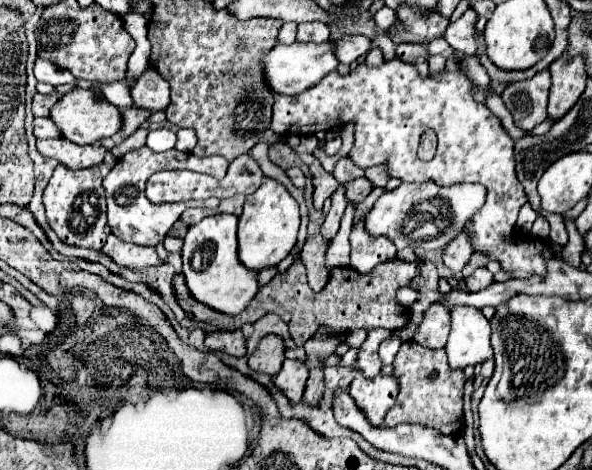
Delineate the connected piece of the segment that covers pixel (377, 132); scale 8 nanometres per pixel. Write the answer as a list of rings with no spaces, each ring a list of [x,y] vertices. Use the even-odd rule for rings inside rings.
[[[395,58],[385,62],[379,68],[367,68],[365,64],[359,64],[347,76],[339,76],[337,72],[331,72],[315,88],[309,88],[307,92],[299,96],[275,96],[271,130],[281,136],[297,134],[297,126],[301,134],[315,134],[319,130],[331,130],[347,122],[355,122],[355,144],[349,156],[363,170],[369,166],[381,164],[385,160],[389,164],[389,174],[395,178],[401,178],[403,182],[431,180],[431,182],[437,182],[439,186],[457,184],[457,182],[483,184],[487,188],[485,206],[471,218],[471,240],[475,244],[475,250],[485,252],[491,260],[499,260],[503,270],[511,272],[511,279],[527,280],[533,275],[545,275],[546,262],[541,258],[545,240],[533,238],[533,236],[517,236],[515,232],[515,220],[517,220],[519,208],[527,202],[523,184],[519,184],[515,176],[515,158],[513,158],[515,142],[507,136],[499,118],[493,116],[485,104],[473,100],[471,82],[459,70],[457,72],[445,70],[441,74],[429,74],[427,78],[421,78],[419,72],[415,72],[415,66]],[[427,128],[433,128],[437,132],[439,146],[437,146],[435,158],[425,162],[417,156],[417,146],[419,146],[421,134]],[[507,236],[517,236],[519,240],[511,244],[511,242],[505,242]]]

